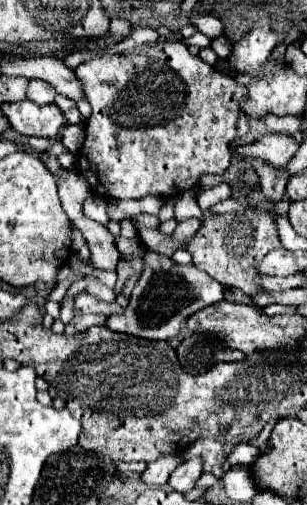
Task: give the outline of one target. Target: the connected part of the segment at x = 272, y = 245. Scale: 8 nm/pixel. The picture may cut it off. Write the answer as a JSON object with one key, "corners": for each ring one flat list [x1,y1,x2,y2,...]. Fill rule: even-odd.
{"corners":[[247,208,243,212,235,212,235,216,231,216,231,212,207,216,197,234,183,242,181,248,193,256,193,266,205,270,225,288,239,288,247,296,253,296,261,290,257,286,257,270,253,270,253,266,267,252,281,248,281,244,275,230,275,216,269,210]]}

